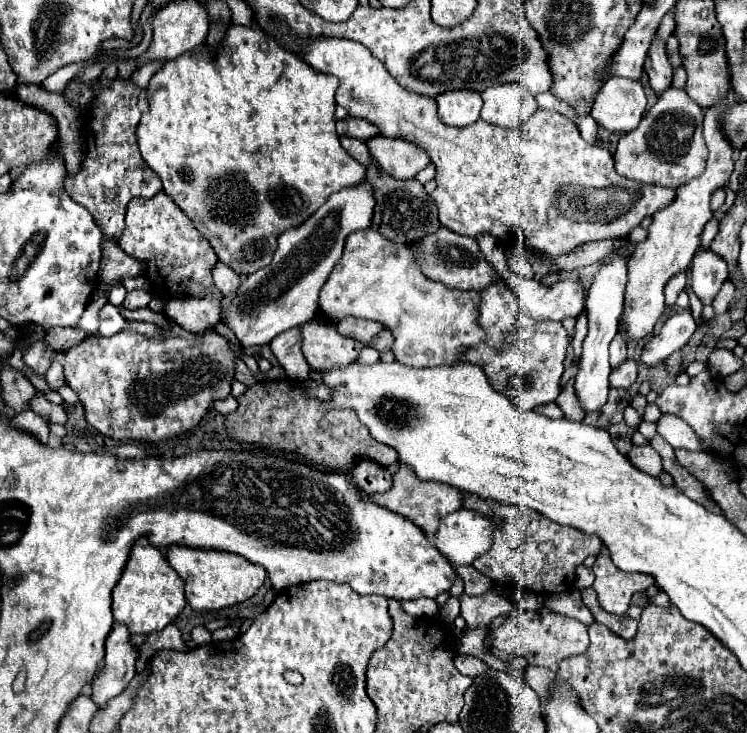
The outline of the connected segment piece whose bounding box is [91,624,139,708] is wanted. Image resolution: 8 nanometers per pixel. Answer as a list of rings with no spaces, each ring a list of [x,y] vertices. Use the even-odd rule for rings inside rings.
[[[115,624],[105,644],[105,668],[93,680],[91,698],[101,708],[105,702],[121,694],[137,674],[139,650],[131,644],[131,634],[125,624]]]

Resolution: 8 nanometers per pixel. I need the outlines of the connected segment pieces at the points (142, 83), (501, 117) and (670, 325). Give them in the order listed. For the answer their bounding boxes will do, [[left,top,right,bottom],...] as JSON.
[[129,62,163,90],[481,84,537,128],[641,310,697,368]]

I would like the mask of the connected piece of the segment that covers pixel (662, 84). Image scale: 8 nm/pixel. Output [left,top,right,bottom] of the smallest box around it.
[645,38,673,96]

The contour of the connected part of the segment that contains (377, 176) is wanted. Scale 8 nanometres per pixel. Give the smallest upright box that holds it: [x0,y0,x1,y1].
[341,136,439,242]

